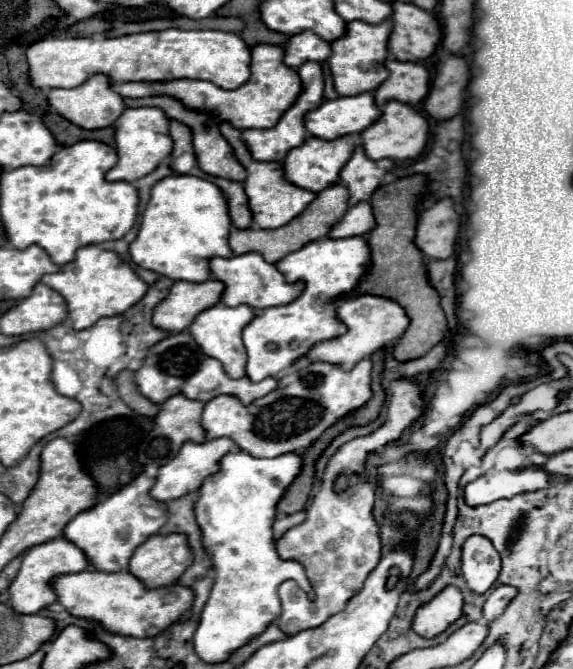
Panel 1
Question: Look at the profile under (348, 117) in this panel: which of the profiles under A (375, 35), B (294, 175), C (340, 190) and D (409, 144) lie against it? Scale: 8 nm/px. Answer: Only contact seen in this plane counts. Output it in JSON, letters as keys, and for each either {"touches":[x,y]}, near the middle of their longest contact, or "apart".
{"A":{"touches":[355,94]},"B":{"touches":[328,140]},"C":"apart","D":{"touches":[372,123]}}

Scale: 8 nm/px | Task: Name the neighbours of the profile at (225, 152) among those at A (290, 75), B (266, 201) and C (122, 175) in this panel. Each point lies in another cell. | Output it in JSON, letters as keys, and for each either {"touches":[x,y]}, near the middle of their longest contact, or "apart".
{"A":{"touches":[179,101]},"B":{"touches":[232,152]},"C":{"touches":[152,106]}}

